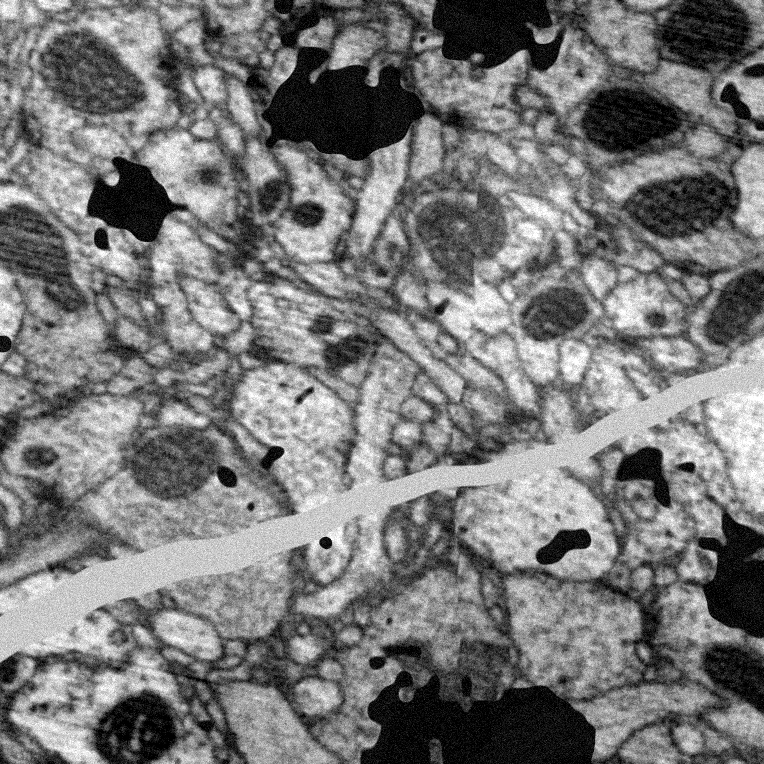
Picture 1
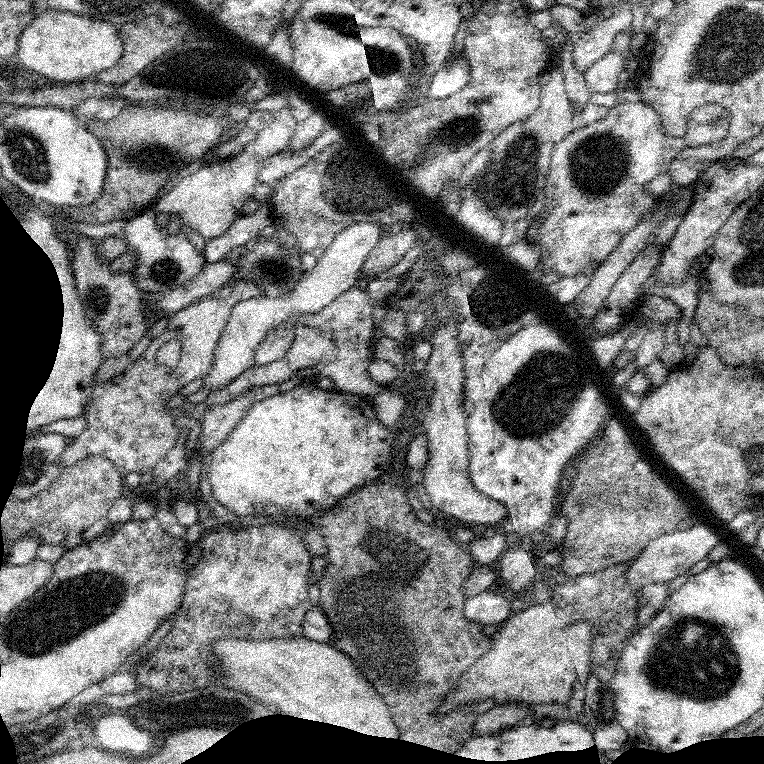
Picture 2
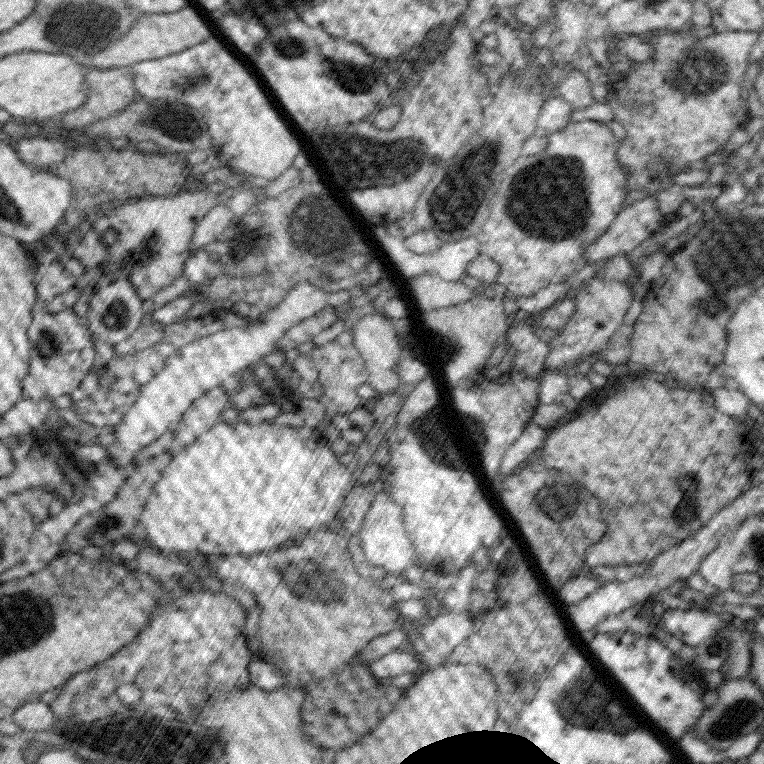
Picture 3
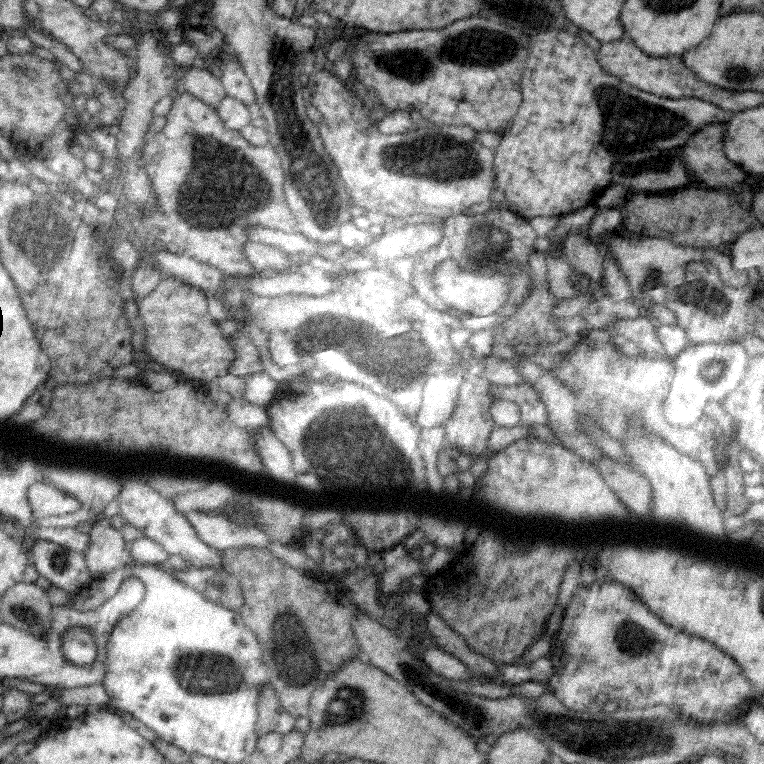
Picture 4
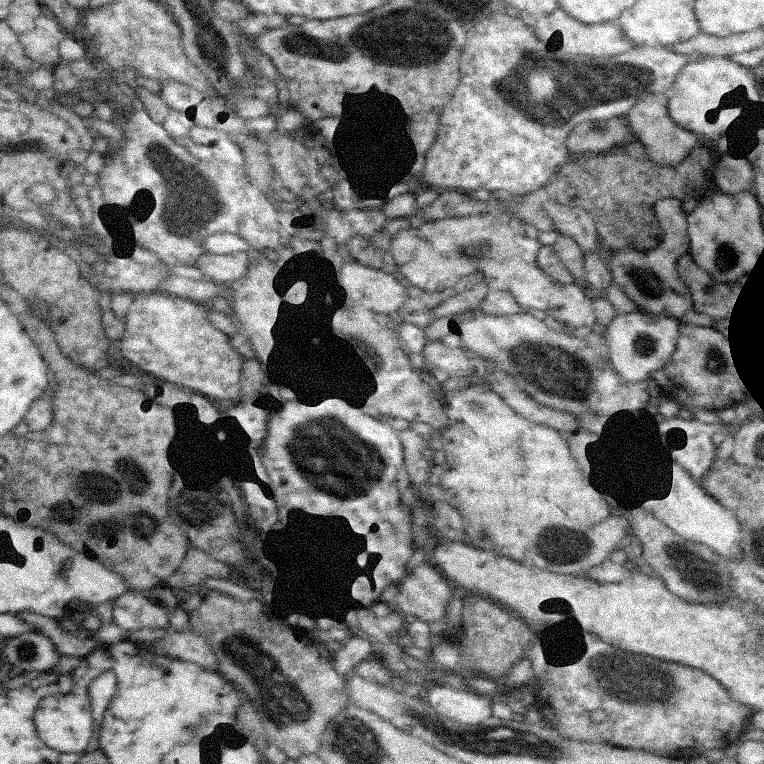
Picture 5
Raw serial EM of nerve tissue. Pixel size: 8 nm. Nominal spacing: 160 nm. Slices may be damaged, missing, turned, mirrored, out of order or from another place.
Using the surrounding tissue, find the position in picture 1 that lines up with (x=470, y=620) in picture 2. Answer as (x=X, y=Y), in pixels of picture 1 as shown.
(x=352, y=718)

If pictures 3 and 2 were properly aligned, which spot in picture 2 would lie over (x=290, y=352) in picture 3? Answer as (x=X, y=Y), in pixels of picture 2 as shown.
(x=350, y=302)

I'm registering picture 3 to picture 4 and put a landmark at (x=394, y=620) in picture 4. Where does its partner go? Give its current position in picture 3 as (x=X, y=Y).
(x=417, y=639)

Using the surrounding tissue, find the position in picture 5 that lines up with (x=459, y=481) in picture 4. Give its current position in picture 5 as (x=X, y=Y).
(x=431, y=456)

